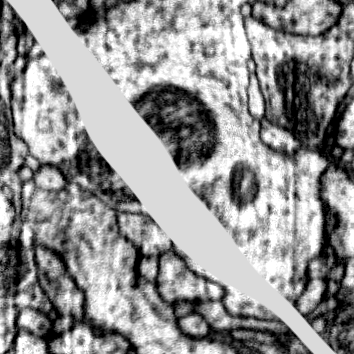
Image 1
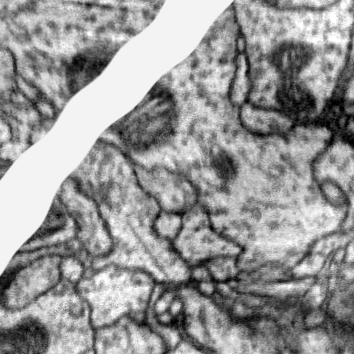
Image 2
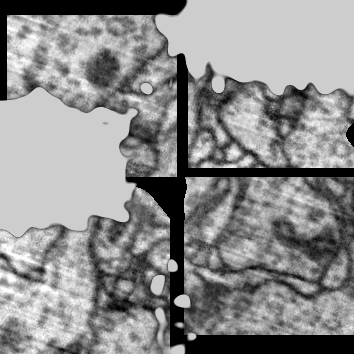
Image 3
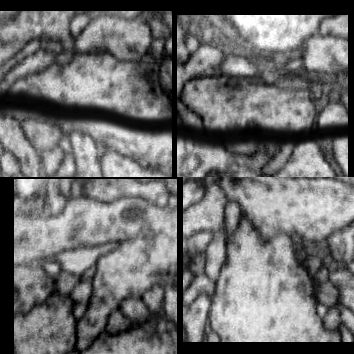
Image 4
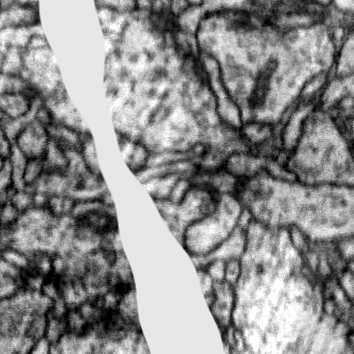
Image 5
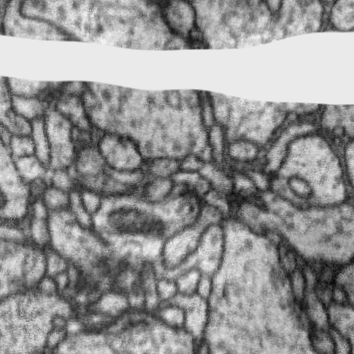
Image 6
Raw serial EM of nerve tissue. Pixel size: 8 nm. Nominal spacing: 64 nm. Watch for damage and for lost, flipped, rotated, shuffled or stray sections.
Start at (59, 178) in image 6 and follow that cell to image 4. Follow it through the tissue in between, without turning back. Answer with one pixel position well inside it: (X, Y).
(52, 161)

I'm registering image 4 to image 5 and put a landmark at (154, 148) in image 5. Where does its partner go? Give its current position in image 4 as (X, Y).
(147, 156)

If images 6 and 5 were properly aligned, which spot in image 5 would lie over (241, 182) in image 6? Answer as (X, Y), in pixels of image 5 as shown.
(257, 172)

